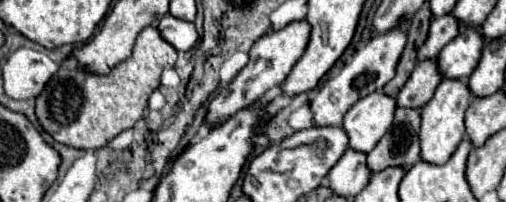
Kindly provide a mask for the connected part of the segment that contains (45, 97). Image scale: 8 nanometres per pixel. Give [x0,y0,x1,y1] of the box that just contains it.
[35,26,177,150]

